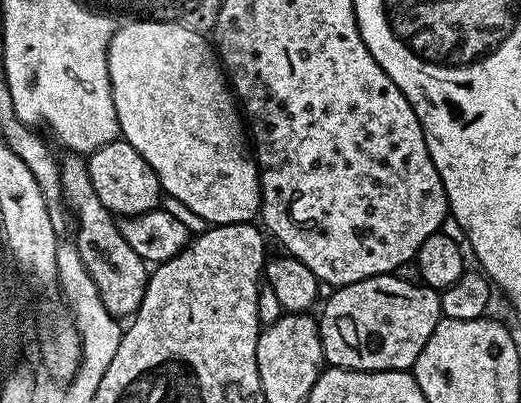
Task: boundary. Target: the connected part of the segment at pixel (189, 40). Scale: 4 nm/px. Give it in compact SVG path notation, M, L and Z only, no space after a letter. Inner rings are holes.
M134 18L128 23L123 23L119 27L118 31L114 33L112 42L110 43L110 49L108 50L108 74L110 75L110 85L112 86L112 98L114 99L114 105L116 106L116 114L118 115L118 130L121 139L128 141L132 147L137 150L140 155L146 159L148 166L152 166L152 170L158 175L158 181L162 183L163 193L172 198L178 198L180 202L184 202L185 206L188 206L189 210L194 211L200 216L200 218L206 220L207 225L217 226L219 224L244 224L253 221L255 217L259 215L260 209L262 207L262 181L258 174L258 161L252 155L251 149L248 147L248 128L244 123L243 113L240 111L239 101L236 99L231 87L229 79L218 59L217 51L212 47L211 41L207 39L205 35L201 32L194 32L193 29L186 27L182 22L166 23L164 21L152 21Z

